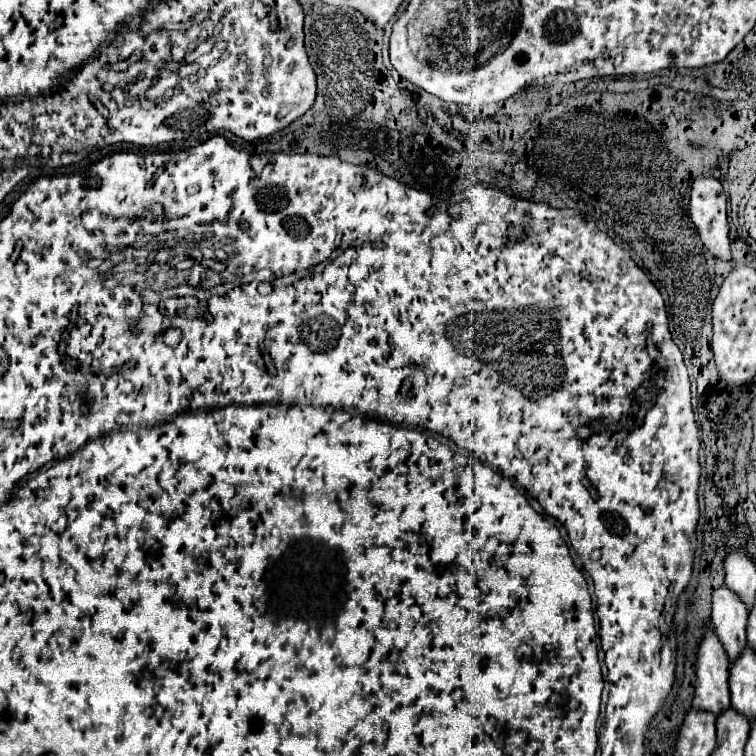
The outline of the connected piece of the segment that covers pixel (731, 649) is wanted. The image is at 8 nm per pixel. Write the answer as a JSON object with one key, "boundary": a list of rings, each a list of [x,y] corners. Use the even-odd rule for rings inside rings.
{"boundary":[[[723,584],[717,590],[713,590],[711,610],[713,610],[711,622],[715,626],[715,632],[725,646],[729,660],[733,660],[747,644],[745,628],[747,628],[749,608],[733,590],[729,590]]]}

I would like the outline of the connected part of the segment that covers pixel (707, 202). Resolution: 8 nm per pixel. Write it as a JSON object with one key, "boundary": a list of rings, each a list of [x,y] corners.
{"boundary":[[[697,176],[689,192],[689,214],[697,226],[701,242],[711,254],[727,260],[729,250],[729,224],[727,224],[727,198],[717,178]]]}

